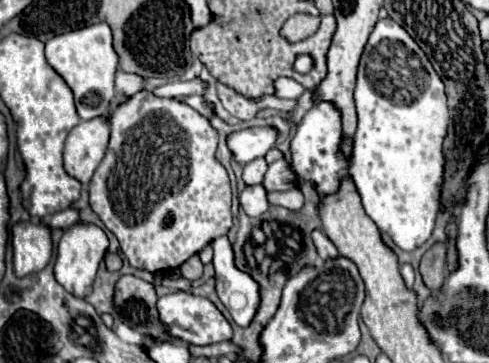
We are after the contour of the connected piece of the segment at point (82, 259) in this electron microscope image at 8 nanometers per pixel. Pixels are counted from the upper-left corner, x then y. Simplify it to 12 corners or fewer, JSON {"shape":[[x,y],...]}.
{"shape":[[82,221],[60,239],[54,265],[72,295],[92,291],[108,251],[100,227]]}

